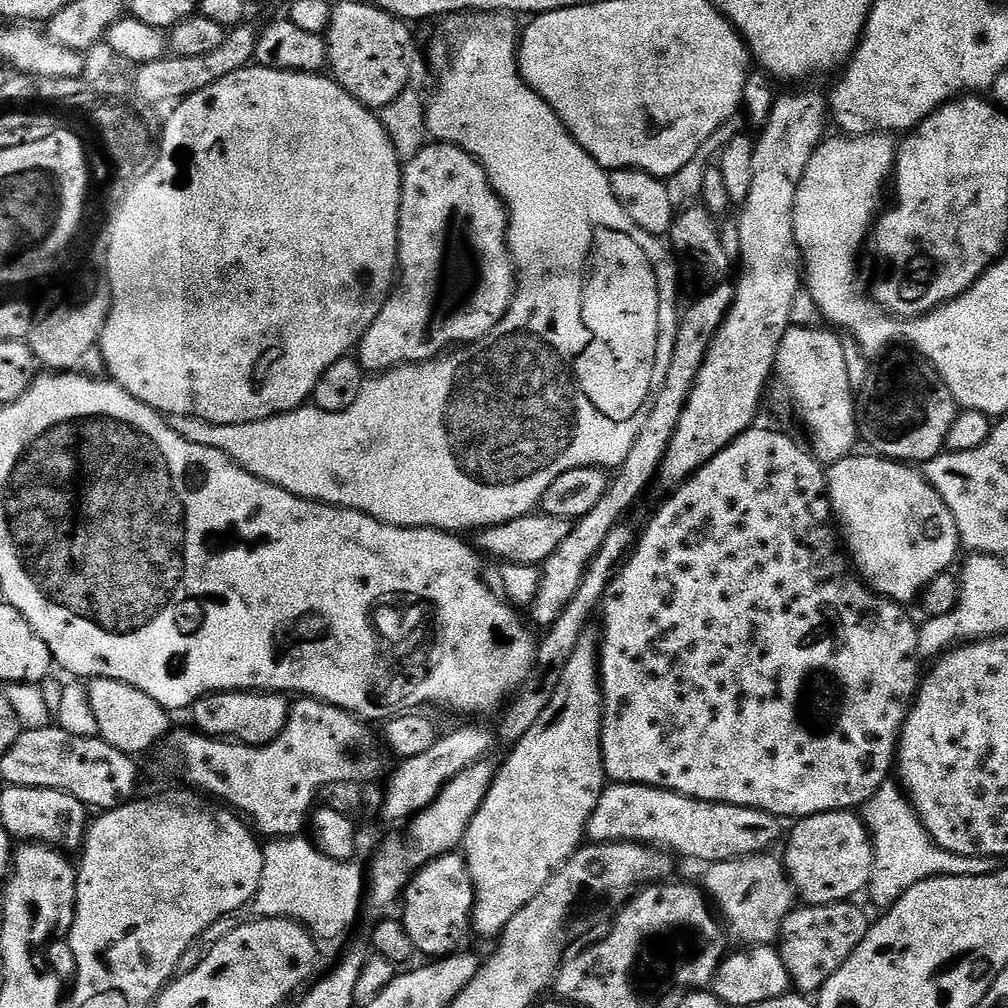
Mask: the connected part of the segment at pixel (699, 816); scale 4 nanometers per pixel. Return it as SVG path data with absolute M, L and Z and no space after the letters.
M612 782L605 787L588 818L586 836L593 844L608 844L618 840L631 840L649 846L659 846L673 853L681 852L692 860L704 860L705 865L733 860L739 856L763 853L780 836L781 821L768 812L757 808L743 808L733 804L711 804L695 800L667 788L654 788L650 784L622 784Z

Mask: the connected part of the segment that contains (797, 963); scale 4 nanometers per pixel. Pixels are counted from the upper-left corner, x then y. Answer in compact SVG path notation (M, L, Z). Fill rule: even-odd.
M841 902L800 906L782 922L778 935L778 951L788 976L801 993L819 993L820 987L844 965L846 958L850 958L852 951L862 942L862 938L869 930L870 920L864 917L862 909L855 908L854 905L855 903L852 902Z

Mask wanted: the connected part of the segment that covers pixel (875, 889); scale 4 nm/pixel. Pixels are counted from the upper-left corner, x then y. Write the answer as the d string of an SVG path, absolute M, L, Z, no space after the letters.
M889 778L884 781L881 788L877 788L862 805L862 819L865 826L868 828L868 834L872 837L873 844L873 862L871 868L871 878L869 880L868 895L870 894L873 902L880 906L882 910L886 910L896 904L898 898L902 896L909 889L909 886L916 885L920 881L928 880L934 876L975 876L977 875L978 868L976 868L977 861L971 856L959 856L953 852L942 850L941 847L930 838L928 831L924 828L924 823L918 818L916 811L912 808L912 804L908 801L907 795L899 783L895 779Z

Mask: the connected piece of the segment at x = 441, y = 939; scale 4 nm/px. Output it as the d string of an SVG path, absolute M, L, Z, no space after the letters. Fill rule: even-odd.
M448 852L421 868L402 893L402 923L413 949L424 958L450 956L461 947L464 935L470 932L472 903L476 895L463 855Z

